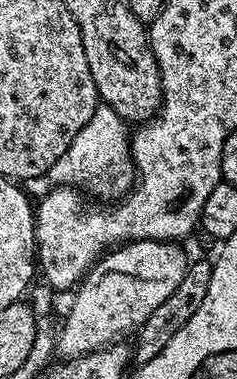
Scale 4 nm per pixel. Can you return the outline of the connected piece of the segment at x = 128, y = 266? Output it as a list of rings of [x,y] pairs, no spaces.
[[[130,241],[119,247],[113,248],[111,251],[105,253],[104,256],[101,257],[100,260],[97,261],[96,264],[93,265],[92,268],[89,269],[88,272],[84,274],[82,280],[79,282],[78,288],[75,290],[75,293],[77,292],[76,298],[73,299],[72,306],[70,306],[68,309],[68,318],[65,319],[64,326],[62,326],[61,329],[59,327],[58,329],[58,335],[60,331],[60,353],[61,353],[59,356],[64,359],[71,359],[73,357],[80,356],[81,353],[93,353],[94,351],[98,351],[99,349],[104,348],[105,345],[110,345],[119,342],[121,339],[124,339],[124,336],[126,336],[128,332],[129,336],[129,334],[131,334],[133,331],[139,329],[142,323],[146,323],[146,319],[150,319],[150,315],[154,312],[154,310],[156,310],[159,307],[159,305],[161,305],[161,303],[166,303],[166,299],[170,299],[170,294],[174,292],[174,287],[178,287],[178,283],[182,283],[182,275],[186,275],[186,271],[188,270],[190,264],[190,257],[187,257],[187,255],[184,254],[183,251],[179,249],[180,247],[181,246],[179,244],[173,243],[171,241]]]

